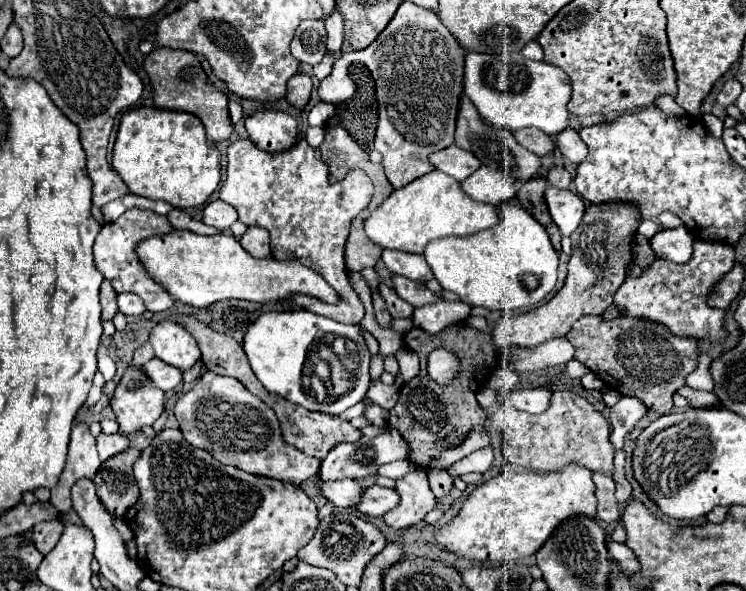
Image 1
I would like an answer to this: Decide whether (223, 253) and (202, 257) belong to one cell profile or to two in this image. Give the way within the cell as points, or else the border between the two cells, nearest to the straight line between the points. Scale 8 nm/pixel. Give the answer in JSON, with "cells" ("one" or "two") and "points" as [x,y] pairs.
{"cells":"one","points":[[212,259]]}

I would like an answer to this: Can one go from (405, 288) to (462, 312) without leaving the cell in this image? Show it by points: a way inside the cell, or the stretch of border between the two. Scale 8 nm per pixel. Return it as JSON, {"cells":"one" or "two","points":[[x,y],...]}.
{"cells":"two","points":[[415,308],[425,306],[426,304],[433,304],[441,298]]}

